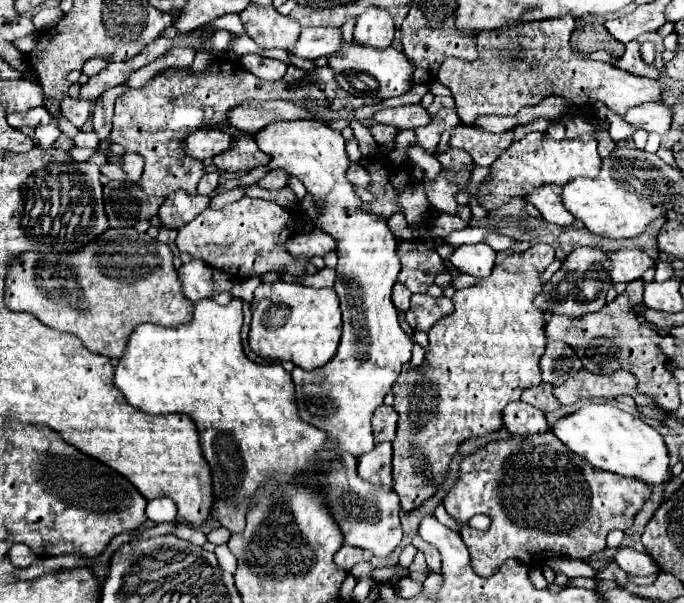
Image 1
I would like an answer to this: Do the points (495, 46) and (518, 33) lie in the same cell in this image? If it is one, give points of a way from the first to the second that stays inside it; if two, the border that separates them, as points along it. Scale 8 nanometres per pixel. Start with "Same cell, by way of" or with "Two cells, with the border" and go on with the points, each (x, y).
Same cell, by way of (503, 35)

